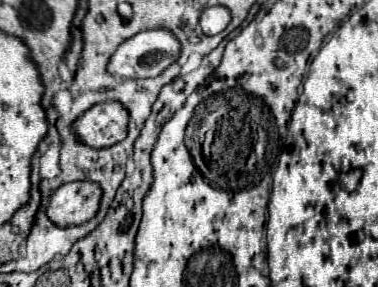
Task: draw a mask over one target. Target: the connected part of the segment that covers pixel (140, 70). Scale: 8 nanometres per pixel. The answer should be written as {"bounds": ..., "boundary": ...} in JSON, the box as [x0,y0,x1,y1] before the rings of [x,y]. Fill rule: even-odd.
{"bounds":[108,28,180,78],"boundary":[[[154,28],[138,32],[136,36],[120,44],[120,48],[110,58],[108,72],[122,78],[154,78],[162,74],[178,58],[180,58],[180,40],[166,28]]]}

